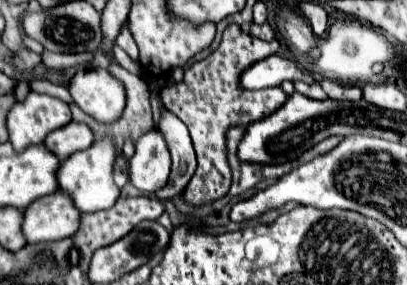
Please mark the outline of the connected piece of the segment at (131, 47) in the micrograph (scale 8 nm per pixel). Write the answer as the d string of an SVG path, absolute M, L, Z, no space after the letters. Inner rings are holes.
M125 21L121 33L119 33L116 39L116 45L122 46L123 50L135 61L138 60L139 50L129 31L128 22Z

